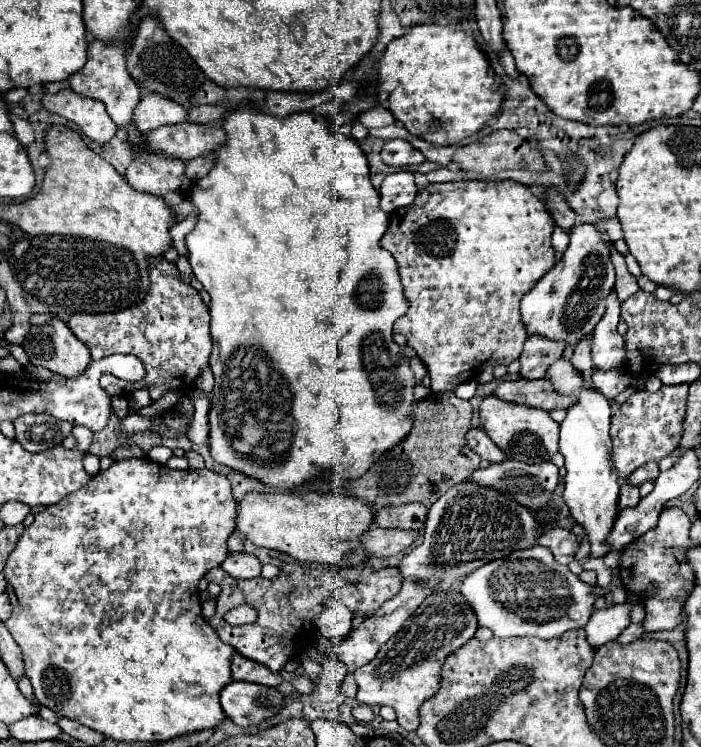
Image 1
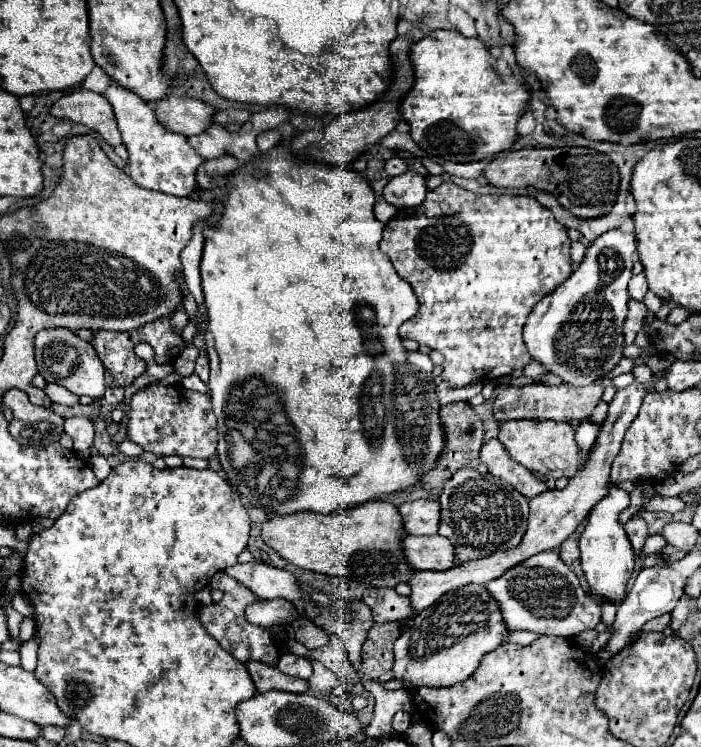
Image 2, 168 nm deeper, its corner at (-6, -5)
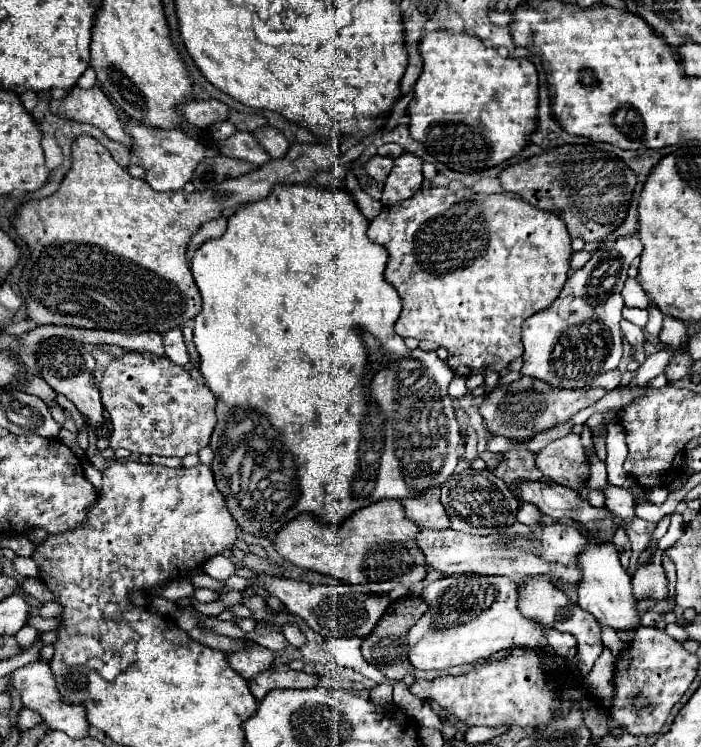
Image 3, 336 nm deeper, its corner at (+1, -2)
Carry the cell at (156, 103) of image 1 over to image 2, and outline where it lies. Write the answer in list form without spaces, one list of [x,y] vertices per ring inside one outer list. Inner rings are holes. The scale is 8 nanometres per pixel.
[[[171,96],[155,104],[155,114],[159,122],[171,132],[179,132],[185,136],[195,136],[207,130],[213,124],[215,108],[197,98]]]

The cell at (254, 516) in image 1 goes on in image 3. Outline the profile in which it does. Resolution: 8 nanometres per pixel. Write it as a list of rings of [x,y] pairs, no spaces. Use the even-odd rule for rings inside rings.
[[[386,499],[354,511],[336,527],[324,525],[312,513],[302,513],[278,529],[272,543],[296,567],[326,573],[346,583],[358,583],[372,593],[384,595],[396,585],[408,589],[426,577],[426,561],[414,541],[416,533],[418,527],[402,513],[402,503]]]

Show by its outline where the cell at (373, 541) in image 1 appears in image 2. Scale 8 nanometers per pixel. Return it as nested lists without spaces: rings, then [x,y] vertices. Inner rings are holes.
[[[405,536],[405,556],[417,570],[449,570],[459,566],[455,548],[449,538],[435,536]]]

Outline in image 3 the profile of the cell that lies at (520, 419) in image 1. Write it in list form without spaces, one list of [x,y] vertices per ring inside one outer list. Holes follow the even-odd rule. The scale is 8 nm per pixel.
[[[574,433],[556,439],[554,445],[538,451],[536,467],[544,473],[544,477],[550,477],[552,481],[572,489],[578,489],[578,485],[590,477],[580,435]]]

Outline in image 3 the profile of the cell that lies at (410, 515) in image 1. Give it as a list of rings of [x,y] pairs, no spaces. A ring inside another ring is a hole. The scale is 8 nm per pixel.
[[[404,499],[404,513],[414,521],[420,529],[446,529],[448,527],[448,513],[444,511],[438,499]]]

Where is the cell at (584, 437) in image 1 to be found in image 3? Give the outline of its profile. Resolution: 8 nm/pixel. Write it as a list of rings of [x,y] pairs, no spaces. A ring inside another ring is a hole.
[[[586,539],[584,551],[576,557],[576,565],[582,573],[578,583],[578,605],[592,613],[600,625],[608,625],[612,629],[636,629],[640,623],[640,615],[636,613],[636,601],[630,593],[630,575],[620,563],[620,551],[614,543],[596,543],[594,539]]]

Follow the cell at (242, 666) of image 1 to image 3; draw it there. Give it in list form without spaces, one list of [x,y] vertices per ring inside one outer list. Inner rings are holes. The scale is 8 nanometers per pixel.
[[[276,663],[270,669],[260,671],[248,681],[252,695],[262,701],[272,689],[310,689],[316,687],[318,677],[304,671],[290,671],[286,663]]]

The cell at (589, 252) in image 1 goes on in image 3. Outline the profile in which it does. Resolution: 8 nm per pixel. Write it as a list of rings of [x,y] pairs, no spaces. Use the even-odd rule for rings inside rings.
[[[636,235],[602,241],[602,245],[592,251],[590,261],[568,277],[554,303],[524,321],[522,375],[542,379],[552,387],[582,387],[618,367],[624,351],[620,339],[624,299],[620,291],[628,277],[626,271],[640,251],[642,243]]]

